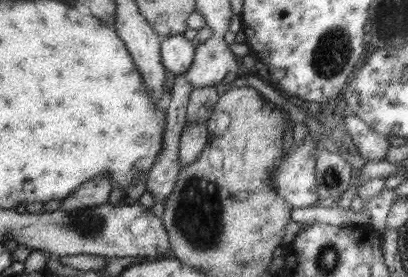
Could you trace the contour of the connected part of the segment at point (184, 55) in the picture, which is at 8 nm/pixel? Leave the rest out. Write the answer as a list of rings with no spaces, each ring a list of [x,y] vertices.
[[[177,34],[177,36],[167,36],[163,40],[160,52],[165,68],[168,68],[174,77],[179,76],[179,74],[186,74],[193,62],[193,56],[196,55],[196,48],[183,35]]]

